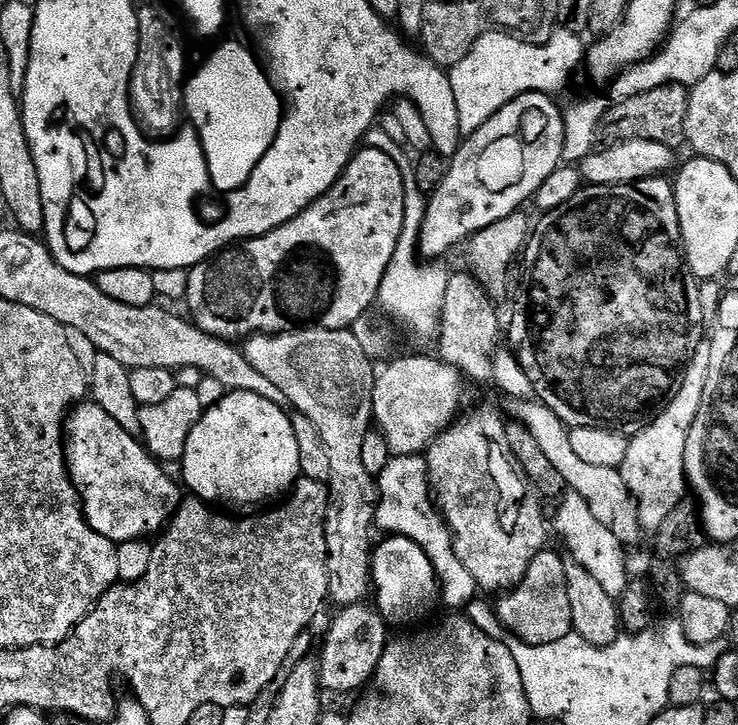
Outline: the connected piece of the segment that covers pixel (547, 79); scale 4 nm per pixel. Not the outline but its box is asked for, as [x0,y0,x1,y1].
[448,27,586,137]

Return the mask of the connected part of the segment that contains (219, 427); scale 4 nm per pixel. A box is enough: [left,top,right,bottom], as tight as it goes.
[182,392,301,506]

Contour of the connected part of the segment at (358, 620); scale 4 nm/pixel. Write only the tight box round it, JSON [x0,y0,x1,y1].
[320,603,390,693]

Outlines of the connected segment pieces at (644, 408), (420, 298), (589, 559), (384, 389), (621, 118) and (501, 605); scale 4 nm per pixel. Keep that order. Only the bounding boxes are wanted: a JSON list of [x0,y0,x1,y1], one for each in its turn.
[[522,176,706,434],[379,178,450,340],[554,491,630,599],[372,356,465,457],[597,84,689,146],[496,550,573,646]]

